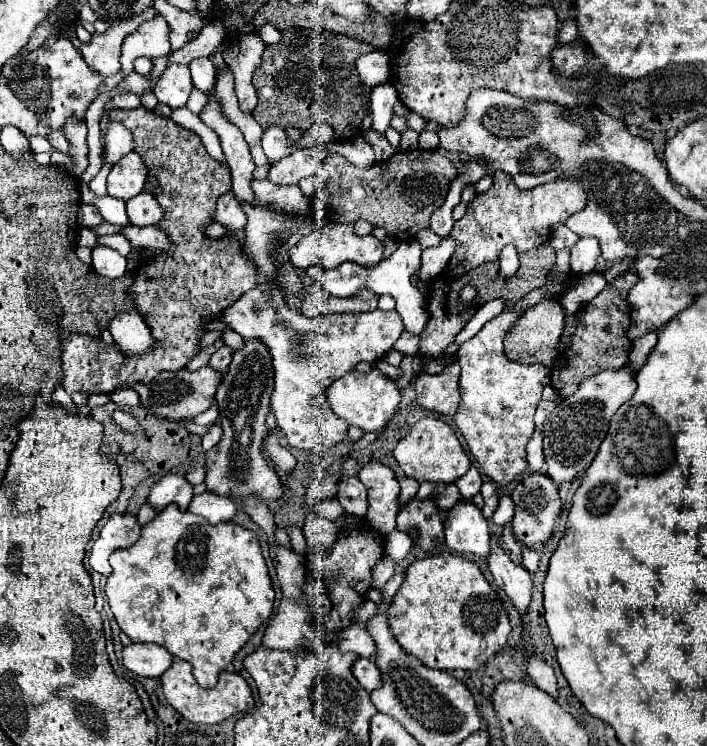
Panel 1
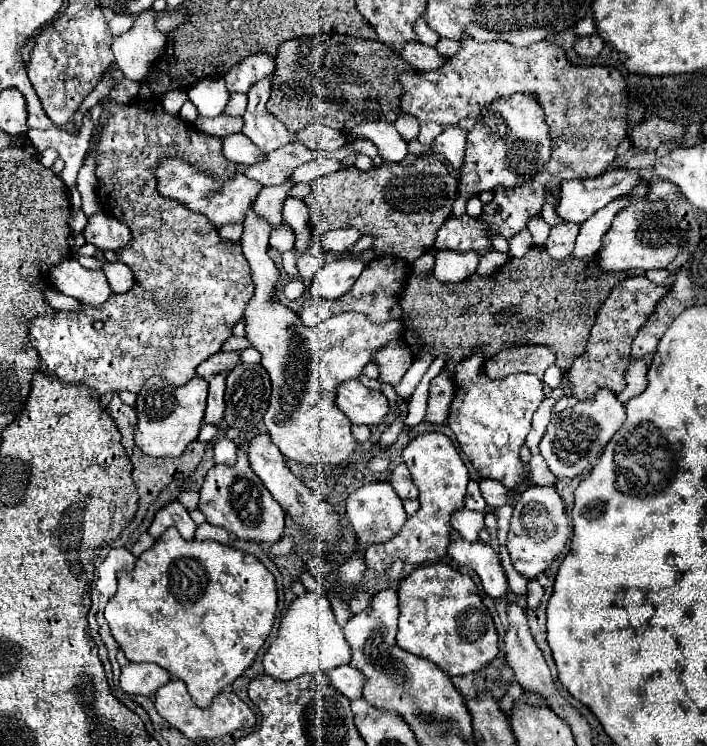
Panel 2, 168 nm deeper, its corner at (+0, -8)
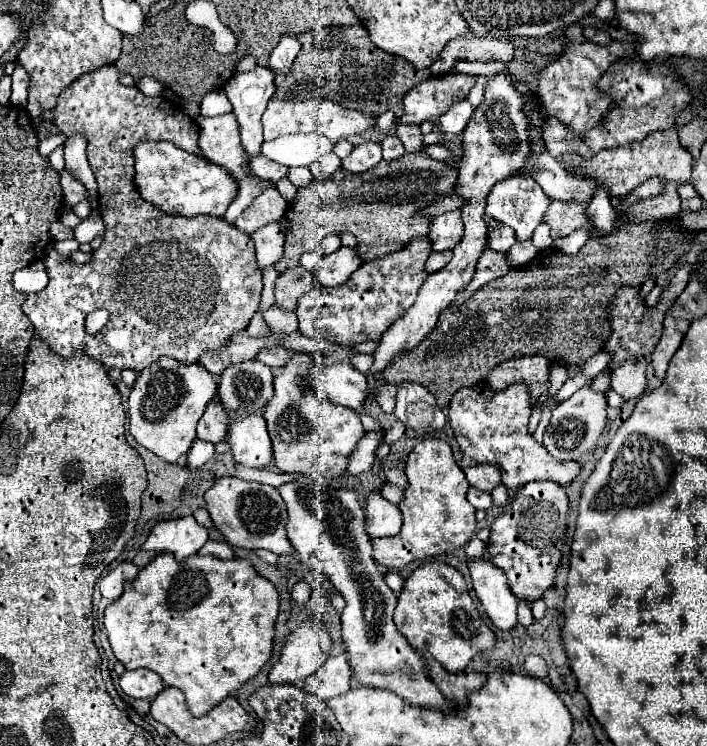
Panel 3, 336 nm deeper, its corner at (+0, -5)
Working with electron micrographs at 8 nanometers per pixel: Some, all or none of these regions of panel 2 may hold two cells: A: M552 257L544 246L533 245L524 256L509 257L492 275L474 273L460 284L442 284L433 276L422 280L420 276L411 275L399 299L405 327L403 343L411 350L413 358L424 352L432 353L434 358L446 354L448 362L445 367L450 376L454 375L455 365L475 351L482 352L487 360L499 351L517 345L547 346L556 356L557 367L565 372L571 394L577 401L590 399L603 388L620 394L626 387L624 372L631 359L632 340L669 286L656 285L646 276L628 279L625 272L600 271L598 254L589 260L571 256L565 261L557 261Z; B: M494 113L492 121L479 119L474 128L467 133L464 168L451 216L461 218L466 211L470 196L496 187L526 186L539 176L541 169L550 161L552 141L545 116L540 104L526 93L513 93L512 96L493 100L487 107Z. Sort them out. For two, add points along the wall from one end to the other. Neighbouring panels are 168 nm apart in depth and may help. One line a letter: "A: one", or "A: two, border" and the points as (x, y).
A: two, border (624, 278), (611, 289), (599, 305), (584, 351), (565, 372)
B: one

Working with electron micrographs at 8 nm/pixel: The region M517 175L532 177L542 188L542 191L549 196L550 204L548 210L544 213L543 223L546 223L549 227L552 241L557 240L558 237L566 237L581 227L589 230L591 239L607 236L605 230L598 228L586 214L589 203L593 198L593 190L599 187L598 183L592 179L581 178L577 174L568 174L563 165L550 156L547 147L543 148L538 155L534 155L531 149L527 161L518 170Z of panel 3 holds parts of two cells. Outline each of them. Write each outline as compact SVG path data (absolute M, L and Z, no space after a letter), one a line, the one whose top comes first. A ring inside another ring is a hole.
M547 147L538 155L531 149L517 175L532 177L546 195L563 202L591 203L593 190L599 187L592 179L568 174L563 165L550 156Z
M551 197L549 200L550 204L544 213L543 223L549 227L552 241L558 237L566 237L581 227L589 230L591 239L607 236L605 230L598 228L586 214L589 203L563 202Z

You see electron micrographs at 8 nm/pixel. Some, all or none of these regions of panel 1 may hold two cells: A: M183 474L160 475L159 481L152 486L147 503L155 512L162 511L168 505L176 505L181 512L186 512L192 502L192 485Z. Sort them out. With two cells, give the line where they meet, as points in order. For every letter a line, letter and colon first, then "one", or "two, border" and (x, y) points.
A: one

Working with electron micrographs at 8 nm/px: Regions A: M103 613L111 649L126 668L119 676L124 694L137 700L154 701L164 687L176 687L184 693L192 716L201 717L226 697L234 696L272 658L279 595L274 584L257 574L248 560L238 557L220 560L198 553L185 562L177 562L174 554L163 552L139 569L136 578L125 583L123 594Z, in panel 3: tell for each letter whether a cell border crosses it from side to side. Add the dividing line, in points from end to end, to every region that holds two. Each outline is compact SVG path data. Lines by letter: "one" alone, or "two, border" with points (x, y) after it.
A: two, border (126, 670), (137, 668), (151, 669), (163, 681), (165, 686)

